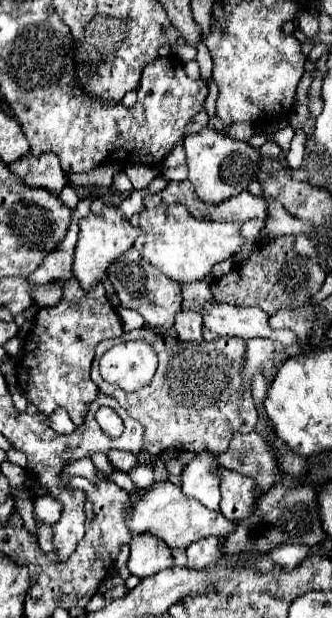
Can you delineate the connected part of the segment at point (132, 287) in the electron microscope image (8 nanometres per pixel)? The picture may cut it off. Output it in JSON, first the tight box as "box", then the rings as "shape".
{"box":[107,248,181,334],"shape":[[[129,248],[129,252],[121,254],[113,264],[107,268],[107,278],[115,286],[115,292],[121,300],[123,308],[131,308],[139,312],[145,322],[163,334],[173,334],[173,318],[181,310],[181,284],[167,278],[163,272],[153,268],[147,260],[141,258],[141,254],[135,248]]]}

